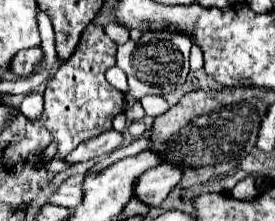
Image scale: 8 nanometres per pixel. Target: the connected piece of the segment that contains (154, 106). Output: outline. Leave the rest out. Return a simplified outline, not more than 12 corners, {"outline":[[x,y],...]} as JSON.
{"outline":[[163,96],[141,100],[147,116],[163,114],[169,108]]}

